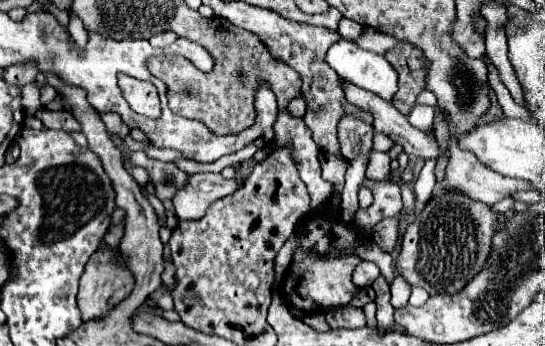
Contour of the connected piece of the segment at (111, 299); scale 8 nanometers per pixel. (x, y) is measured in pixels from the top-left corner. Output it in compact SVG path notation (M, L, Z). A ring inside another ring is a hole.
M105 248L97 250L89 258L89 262L85 266L85 272L83 272L81 280L79 280L79 294L77 294L77 304L79 304L83 322L91 322L91 320L103 318L105 312L113 310L133 290L133 276L131 276L129 268L125 266L125 260L121 256L119 256L119 260L123 262L123 268L121 268L121 264L117 264L113 260L111 252L105 252Z

